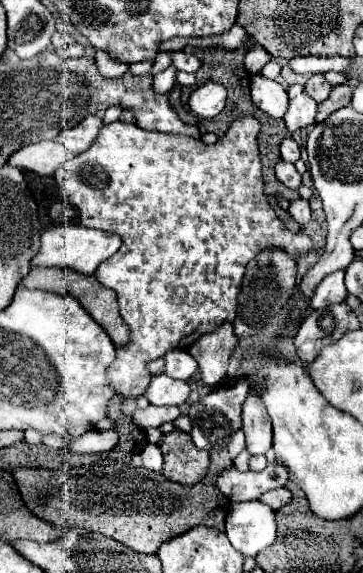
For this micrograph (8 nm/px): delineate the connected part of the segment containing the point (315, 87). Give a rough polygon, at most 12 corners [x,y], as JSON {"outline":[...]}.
{"outline":[[312,75],[304,91],[322,103],[330,93],[330,83],[322,75]]}

